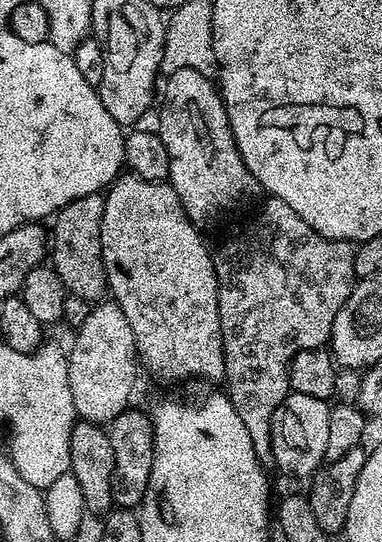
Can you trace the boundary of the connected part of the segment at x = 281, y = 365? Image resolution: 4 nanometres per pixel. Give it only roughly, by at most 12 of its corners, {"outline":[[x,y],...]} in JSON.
{"outline":[[269,196],[215,254],[226,396],[261,461],[353,246]]}

